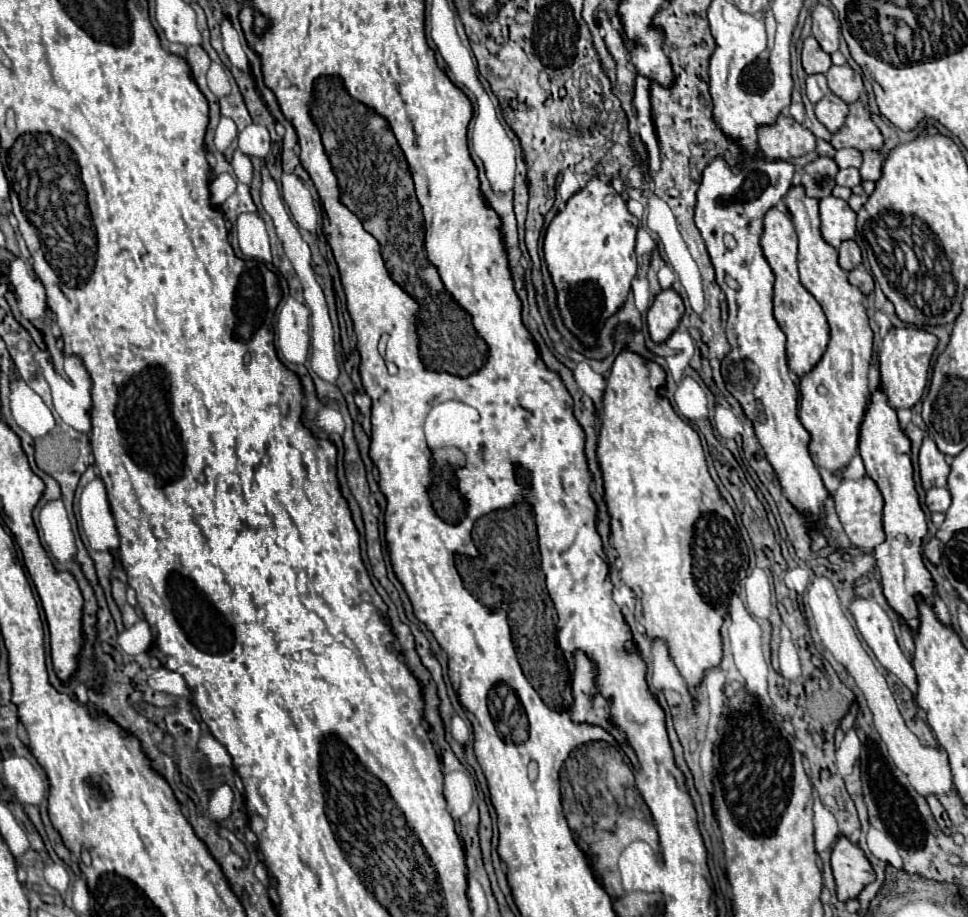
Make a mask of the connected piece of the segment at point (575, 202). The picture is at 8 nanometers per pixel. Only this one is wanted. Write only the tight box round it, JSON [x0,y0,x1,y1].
[544,177,640,347]

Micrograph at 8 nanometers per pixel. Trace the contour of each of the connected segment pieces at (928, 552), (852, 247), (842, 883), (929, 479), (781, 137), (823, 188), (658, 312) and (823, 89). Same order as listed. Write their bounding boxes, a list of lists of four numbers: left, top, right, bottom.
[[924,537,940,565],[838,241,862,271],[832,837,876,901],[918,437,950,489],[758,115,816,159],[802,157,838,199],[648,289,684,343],[806,75,830,105]]

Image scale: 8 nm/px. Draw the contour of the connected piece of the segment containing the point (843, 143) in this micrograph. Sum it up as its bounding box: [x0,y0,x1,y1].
[832,99,882,151]

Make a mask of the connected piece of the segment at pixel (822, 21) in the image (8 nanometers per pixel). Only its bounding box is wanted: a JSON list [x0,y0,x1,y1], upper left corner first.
[812,5,840,55]

